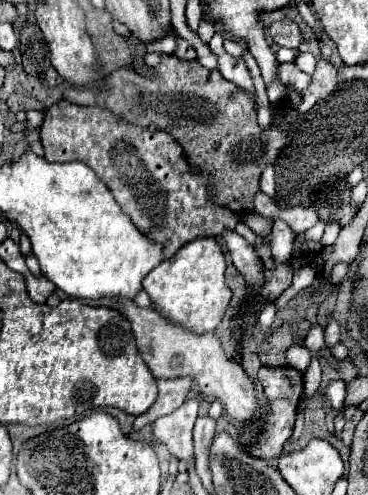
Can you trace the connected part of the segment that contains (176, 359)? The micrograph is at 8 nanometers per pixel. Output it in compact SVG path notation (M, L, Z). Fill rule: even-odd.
M118 300L118 302L120 302L120 312L132 322L134 336L138 342L138 352L142 354L144 362L158 380L190 376L200 386L202 394L214 396L224 404L224 410L232 420L248 422L250 418L260 416L262 406L254 396L252 380L238 362L234 362L230 356L224 354L220 338L216 338L216 332L196 334L192 330L176 328L172 322L162 318L162 314L158 314L156 310L140 308L132 300Z

